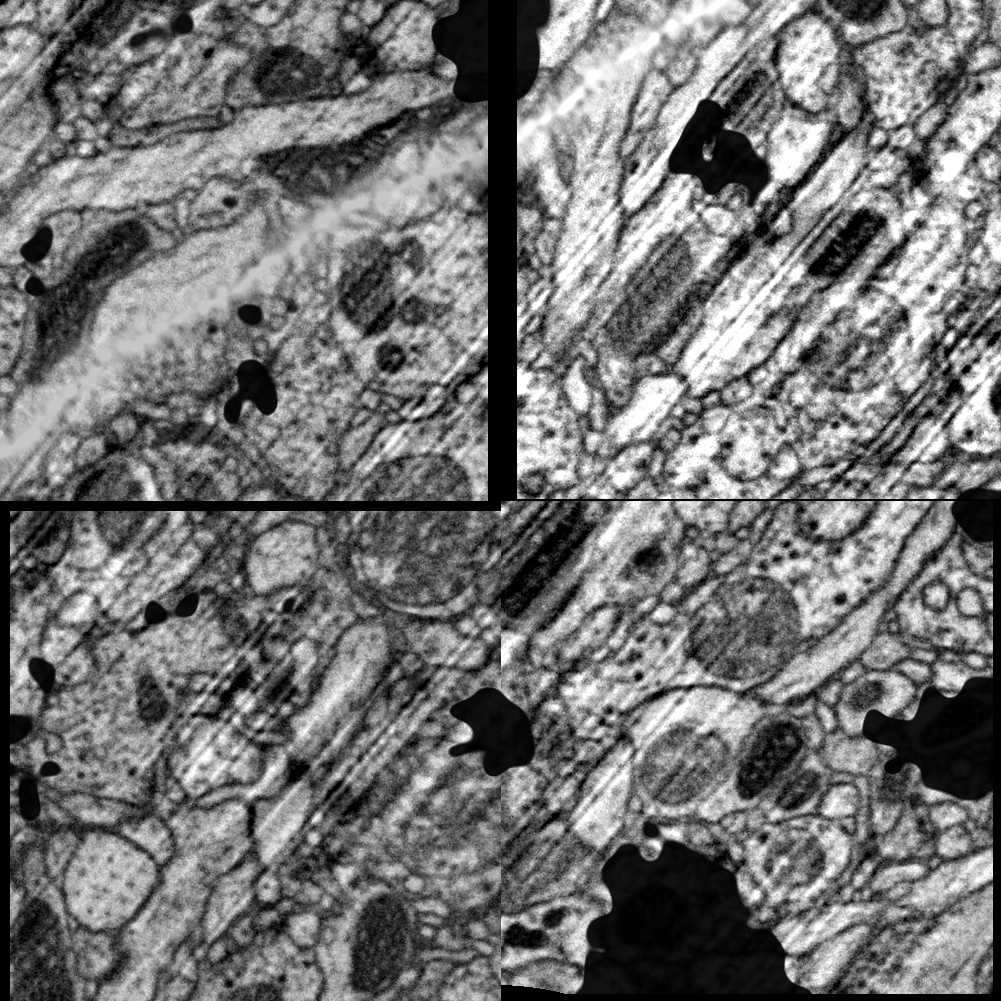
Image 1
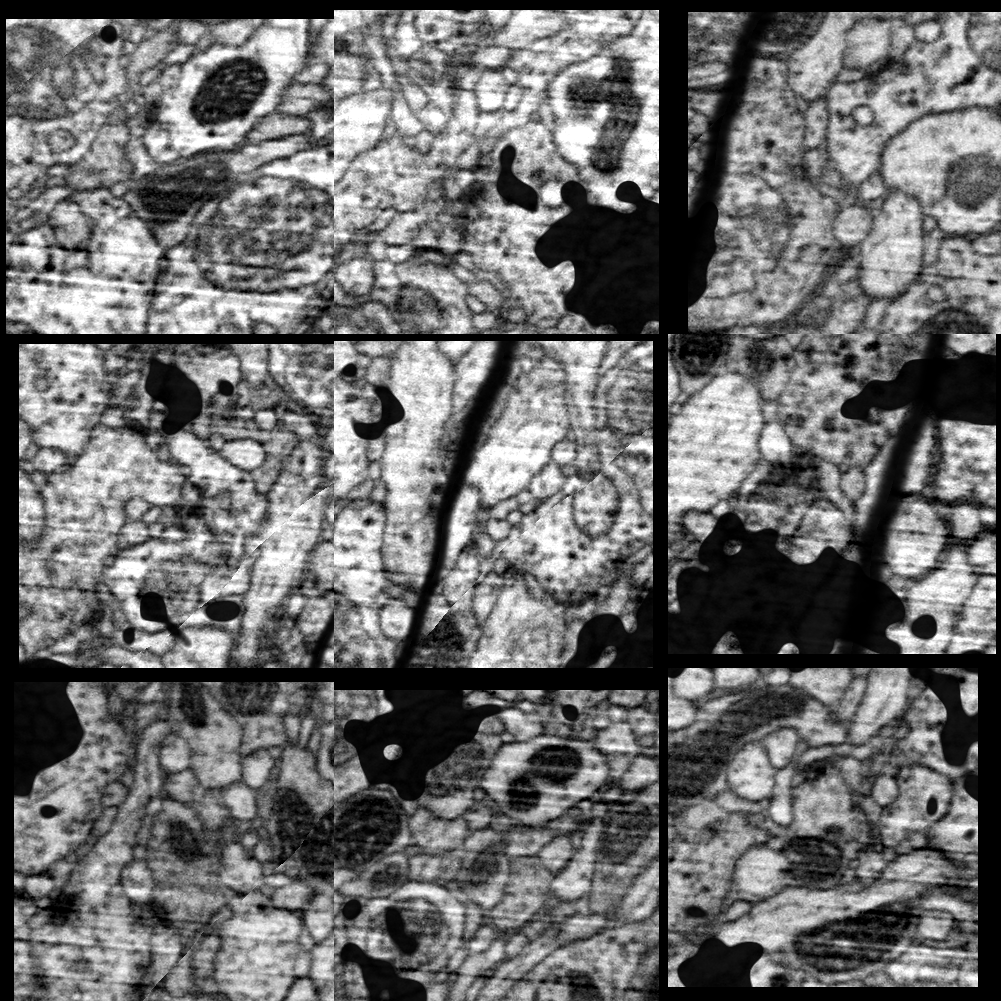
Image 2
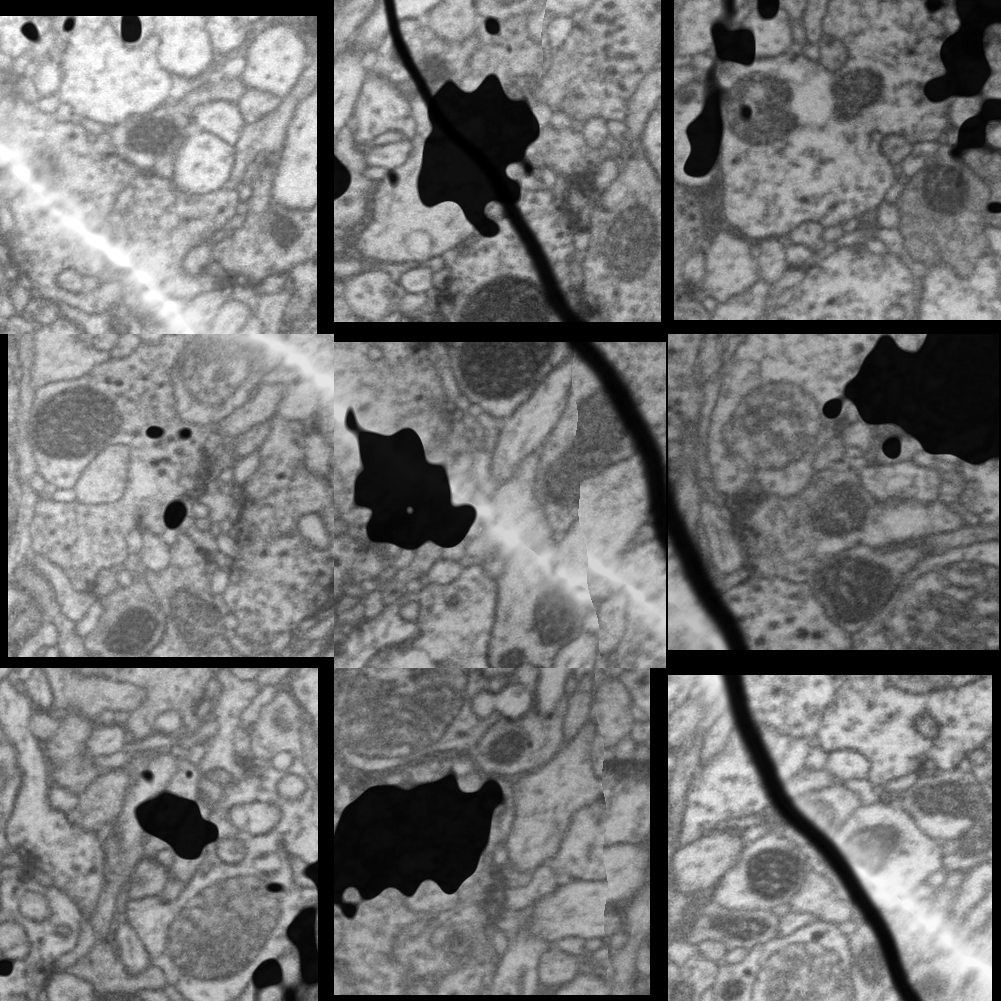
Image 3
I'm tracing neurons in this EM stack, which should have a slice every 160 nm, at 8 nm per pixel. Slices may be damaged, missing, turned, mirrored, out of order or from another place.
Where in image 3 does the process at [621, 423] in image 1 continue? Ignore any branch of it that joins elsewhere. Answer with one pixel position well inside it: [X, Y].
[573, 667]

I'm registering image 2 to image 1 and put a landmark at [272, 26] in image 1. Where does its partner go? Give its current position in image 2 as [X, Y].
[778, 810]

